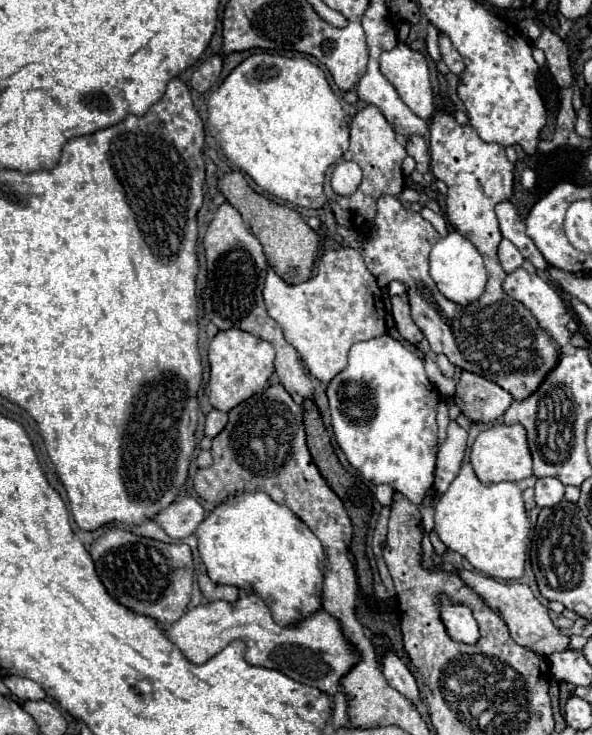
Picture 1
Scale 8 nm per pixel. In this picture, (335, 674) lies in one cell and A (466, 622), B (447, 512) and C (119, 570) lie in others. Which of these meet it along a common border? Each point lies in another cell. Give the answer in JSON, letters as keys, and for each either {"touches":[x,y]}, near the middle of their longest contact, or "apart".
{"A":"apart","B":"apart","C":{"touches":[177,620]}}

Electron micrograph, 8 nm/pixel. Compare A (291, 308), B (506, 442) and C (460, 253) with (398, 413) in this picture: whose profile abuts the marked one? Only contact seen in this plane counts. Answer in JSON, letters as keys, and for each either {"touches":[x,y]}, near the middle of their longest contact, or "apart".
{"A":{"touches":[348,353]},"B":"apart","C":"apart"}

